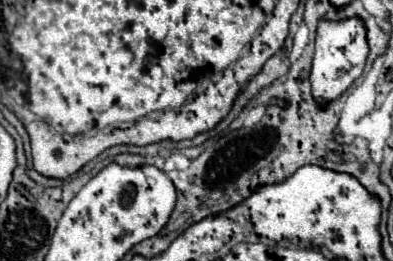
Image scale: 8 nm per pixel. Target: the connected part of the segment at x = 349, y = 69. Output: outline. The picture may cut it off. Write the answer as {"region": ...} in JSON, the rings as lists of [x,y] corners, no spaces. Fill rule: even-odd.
{"region":[[[359,19],[345,21],[321,21],[317,29],[315,41],[315,57],[311,67],[311,95],[319,101],[321,107],[339,99],[363,73],[365,61],[369,55],[369,47],[365,41],[365,27]]]}

